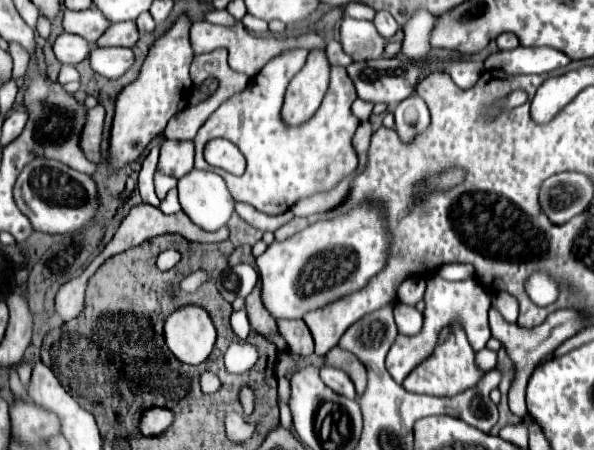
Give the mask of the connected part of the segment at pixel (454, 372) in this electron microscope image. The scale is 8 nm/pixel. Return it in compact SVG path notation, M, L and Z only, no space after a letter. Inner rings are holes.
M452 322L448 328L451 333L442 345L438 345L434 354L419 364L403 381L402 386L414 394L446 396L462 394L479 382L484 373L475 364L475 352L469 344L466 333L458 322Z

